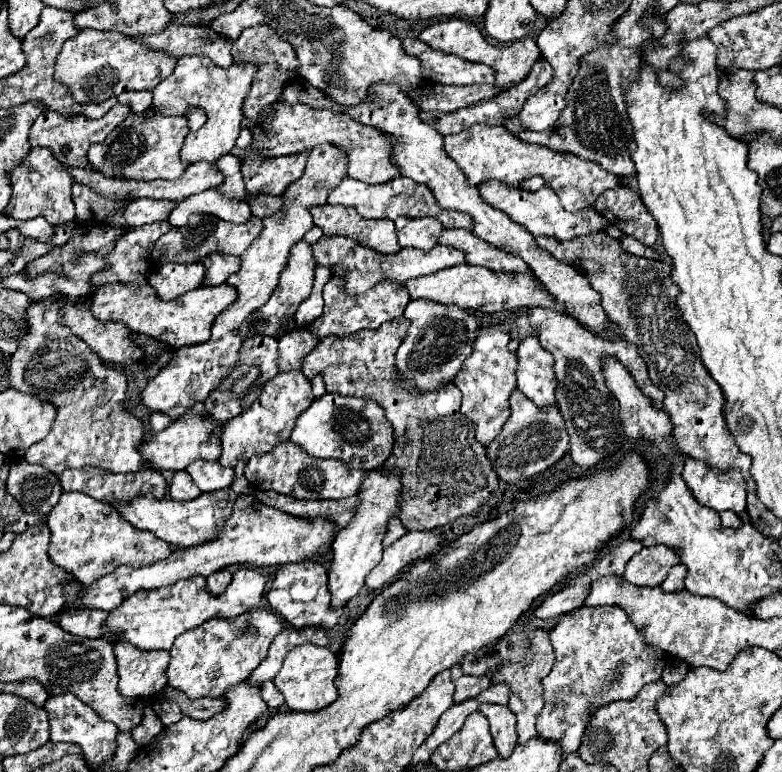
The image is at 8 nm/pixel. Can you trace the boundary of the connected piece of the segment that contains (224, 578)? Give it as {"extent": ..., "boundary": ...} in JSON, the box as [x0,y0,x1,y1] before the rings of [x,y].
{"extent":[207,569,231,595],"boundary":[[[225,569],[223,571],[217,571],[217,573],[213,573],[213,575],[207,577],[207,587],[209,587],[209,591],[213,595],[221,595],[227,589],[229,583],[231,583],[231,573],[225,571]]]}

